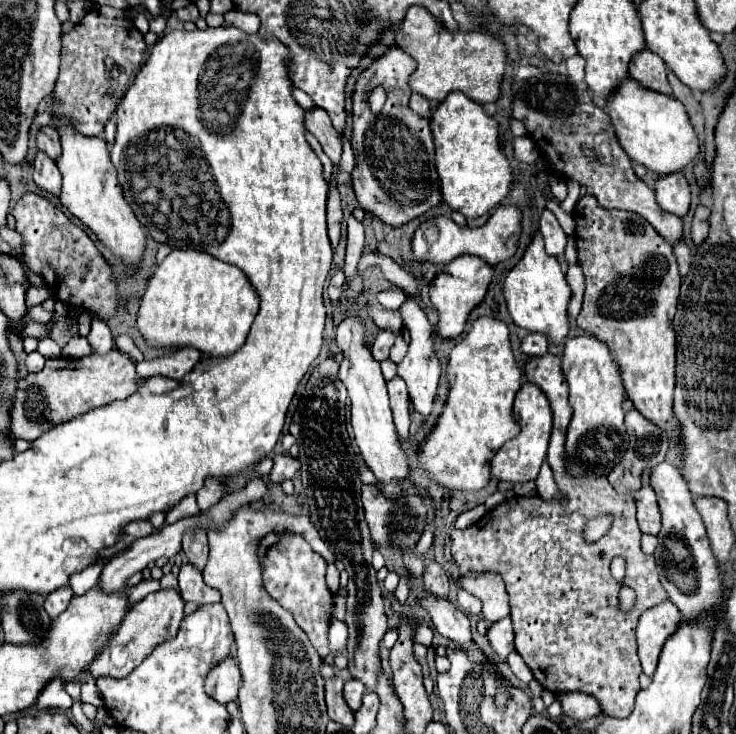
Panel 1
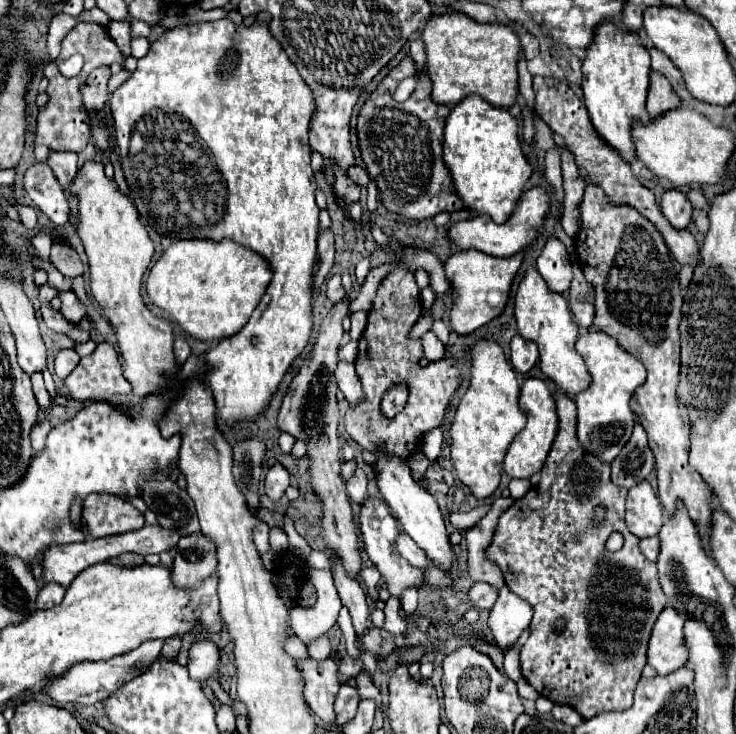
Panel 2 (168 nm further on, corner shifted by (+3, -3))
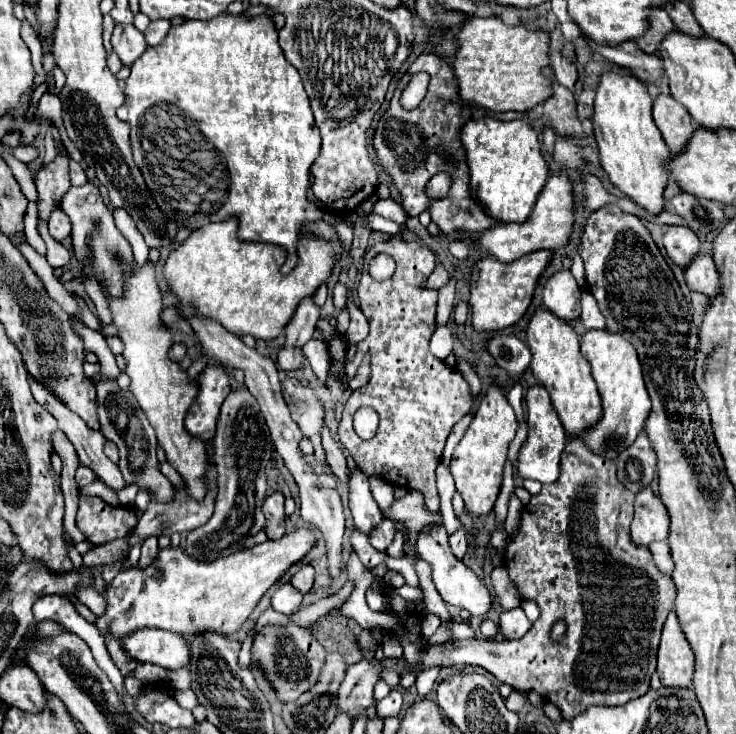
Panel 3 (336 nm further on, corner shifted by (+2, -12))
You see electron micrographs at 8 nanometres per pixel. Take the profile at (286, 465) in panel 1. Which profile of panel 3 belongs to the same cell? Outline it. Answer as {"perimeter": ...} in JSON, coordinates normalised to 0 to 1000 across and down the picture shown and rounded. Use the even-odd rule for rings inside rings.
{"perimeter":[[[371,670],[368,676],[363,676],[363,681],[357,687],[357,700],[363,706],[360,728],[368,736],[376,736],[376,733],[382,733],[387,728],[387,695],[385,695],[385,684],[387,684],[385,670]]]}

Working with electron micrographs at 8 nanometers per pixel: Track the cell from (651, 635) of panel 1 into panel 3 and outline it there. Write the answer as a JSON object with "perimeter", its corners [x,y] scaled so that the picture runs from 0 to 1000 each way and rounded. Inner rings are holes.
{"perimeter":[[[909,834],[893,888],[893,916],[898,921],[898,932],[917,937],[939,937],[942,902],[944,896],[939,880],[933,877],[933,869],[923,856],[923,845],[917,834]]]}

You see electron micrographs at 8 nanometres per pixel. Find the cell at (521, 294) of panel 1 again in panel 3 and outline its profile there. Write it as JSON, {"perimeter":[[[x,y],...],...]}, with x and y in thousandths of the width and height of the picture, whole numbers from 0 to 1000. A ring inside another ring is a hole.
{"perimeter":[[[732,417],[716,444],[716,471],[724,485],[721,504],[732,518],[732,523],[743,529],[751,556],[757,559],[770,594],[789,594],[798,580],[814,572],[817,542],[808,518],[803,512],[803,501],[787,480],[787,458],[781,455],[779,444]]]}

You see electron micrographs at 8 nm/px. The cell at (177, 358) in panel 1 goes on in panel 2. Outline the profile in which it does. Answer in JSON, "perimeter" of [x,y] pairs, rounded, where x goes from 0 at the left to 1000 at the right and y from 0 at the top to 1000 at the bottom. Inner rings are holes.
{"perimeter":[[[242,459],[242,462],[239,462],[239,467],[236,467],[236,484],[239,484],[239,492],[242,492],[245,497],[255,489],[258,473],[255,473],[255,467],[253,467],[250,459]]]}

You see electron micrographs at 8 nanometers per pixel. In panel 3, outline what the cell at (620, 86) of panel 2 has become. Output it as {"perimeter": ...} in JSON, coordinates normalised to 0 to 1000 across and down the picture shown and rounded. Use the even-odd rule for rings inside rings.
{"perimeter":[[[838,90],[814,104],[806,142],[806,183],[814,199],[817,226],[827,237],[827,245],[879,289],[895,292],[906,281],[901,259],[909,237],[901,221],[912,207],[885,161],[885,131],[879,117],[855,95]]]}

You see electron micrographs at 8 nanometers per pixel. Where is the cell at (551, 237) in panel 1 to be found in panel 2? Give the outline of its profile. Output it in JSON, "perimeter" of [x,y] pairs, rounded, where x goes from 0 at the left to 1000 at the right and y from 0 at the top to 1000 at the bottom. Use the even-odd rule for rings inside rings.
{"perimeter":[[[747,323],[745,331],[739,334],[731,356],[728,356],[728,369],[736,375],[747,396],[753,399],[766,399],[774,394],[777,386],[777,361],[772,342],[766,331],[755,323]]]}

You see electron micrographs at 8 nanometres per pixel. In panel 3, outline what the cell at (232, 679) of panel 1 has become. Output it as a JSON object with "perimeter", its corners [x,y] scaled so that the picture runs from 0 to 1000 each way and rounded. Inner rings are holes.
{"perimeter":[[[183,861],[183,866],[173,866],[173,872],[167,872],[167,883],[178,896],[216,905],[227,913],[257,910],[260,905],[260,883],[254,872],[230,861]]]}

